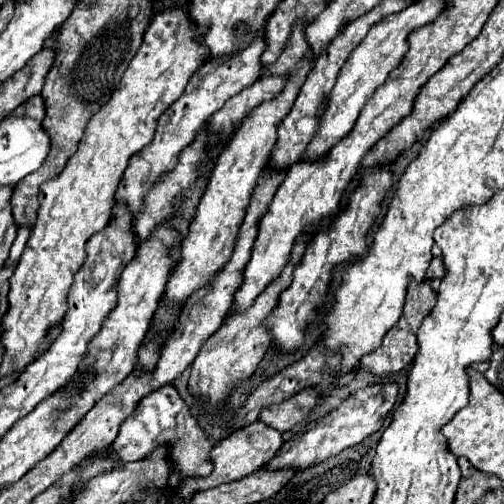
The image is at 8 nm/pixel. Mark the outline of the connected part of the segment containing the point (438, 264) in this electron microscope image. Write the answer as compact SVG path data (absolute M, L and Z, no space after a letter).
M435 257L429 265L429 271L427 271L427 279L441 279L445 275L445 267L443 267L443 261L441 257Z

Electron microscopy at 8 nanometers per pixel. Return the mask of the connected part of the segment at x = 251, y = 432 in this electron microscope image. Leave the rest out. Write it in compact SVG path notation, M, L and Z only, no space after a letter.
M255 421L239 431L233 431L231 435L227 435L225 439L221 439L213 451L211 451L211 463L213 463L213 471L207 479L187 479L187 483L179 483L177 491L179 491L179 503L183 503L183 499L189 499L191 495L205 491L205 489L211 489L215 485L221 485L221 483L231 483L239 477L245 477L261 467L265 467L269 463L269 459L275 457L275 453L279 451L279 447L283 445L283 437L277 429L271 429L267 427L265 423L261 421Z

